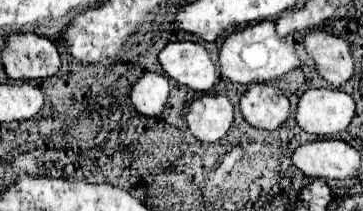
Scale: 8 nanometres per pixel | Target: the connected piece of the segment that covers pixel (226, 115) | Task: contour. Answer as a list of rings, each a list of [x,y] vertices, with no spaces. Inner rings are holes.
[[[203,94],[185,108],[189,130],[201,142],[217,142],[233,128],[233,104],[227,96]]]

